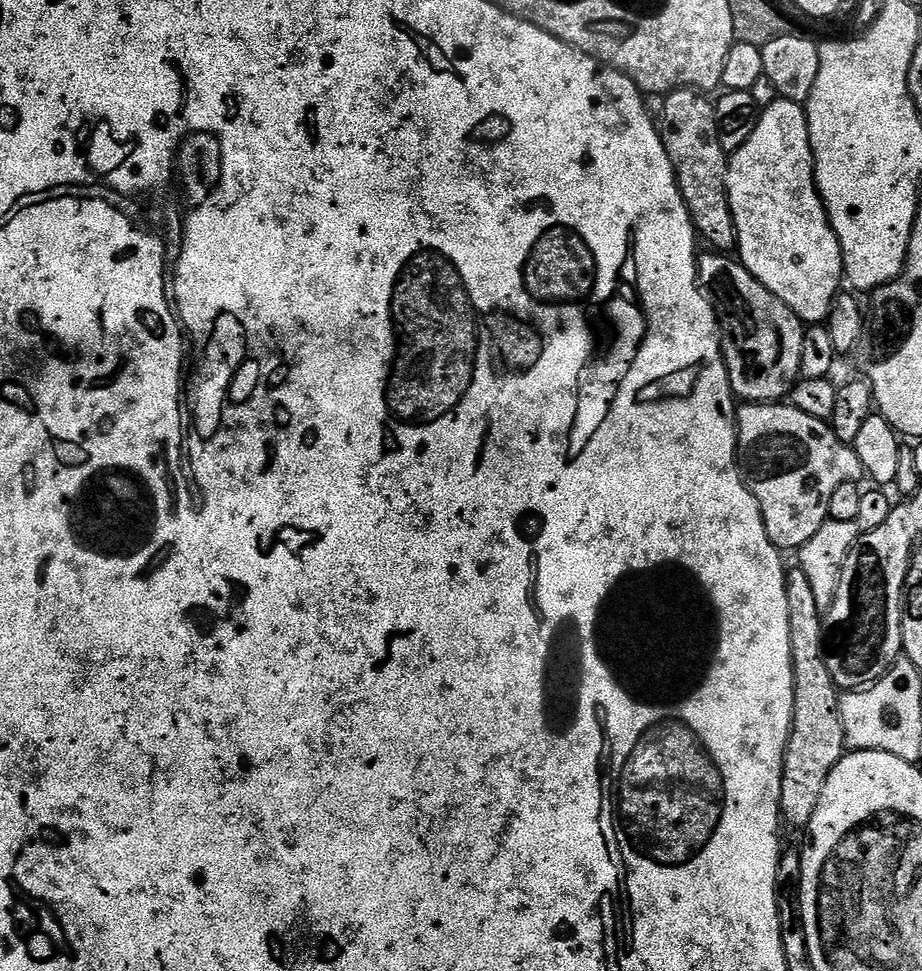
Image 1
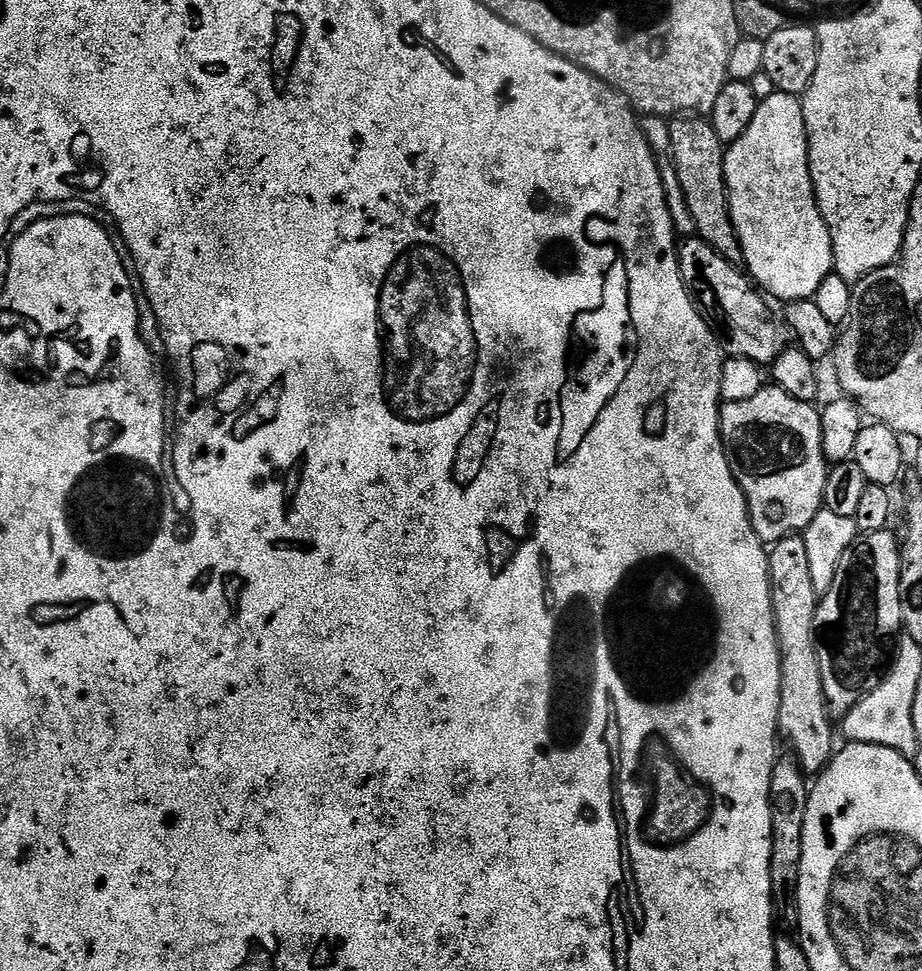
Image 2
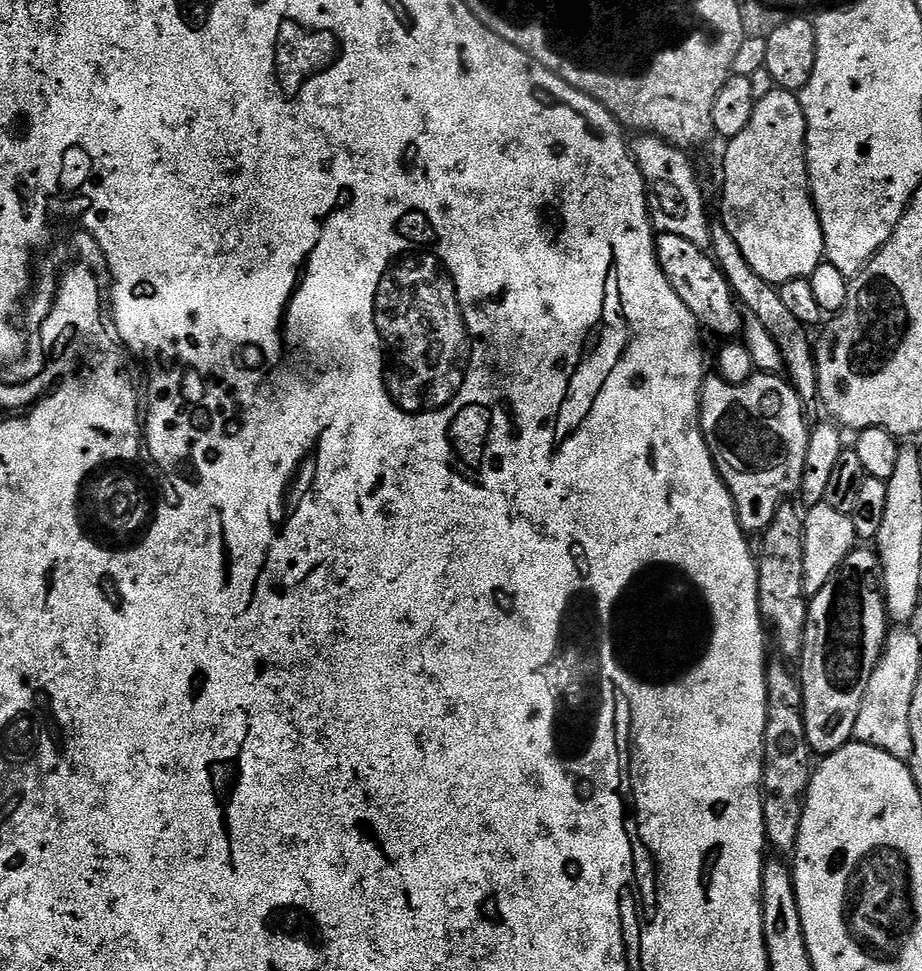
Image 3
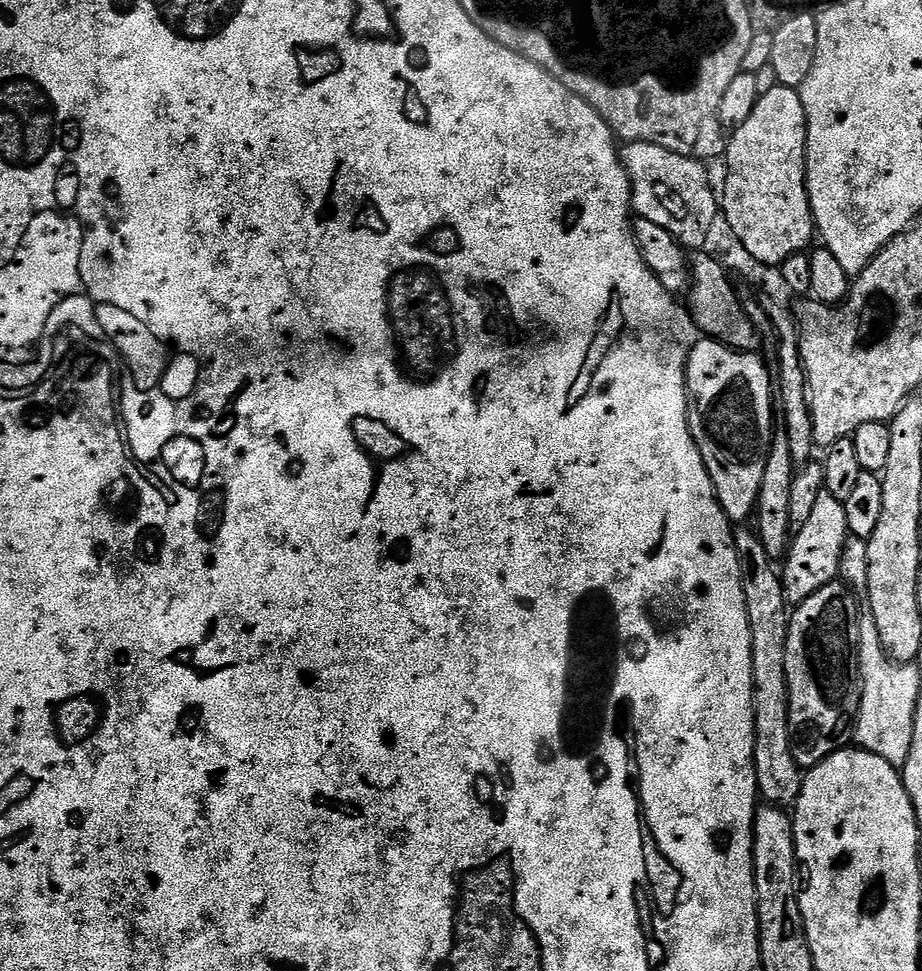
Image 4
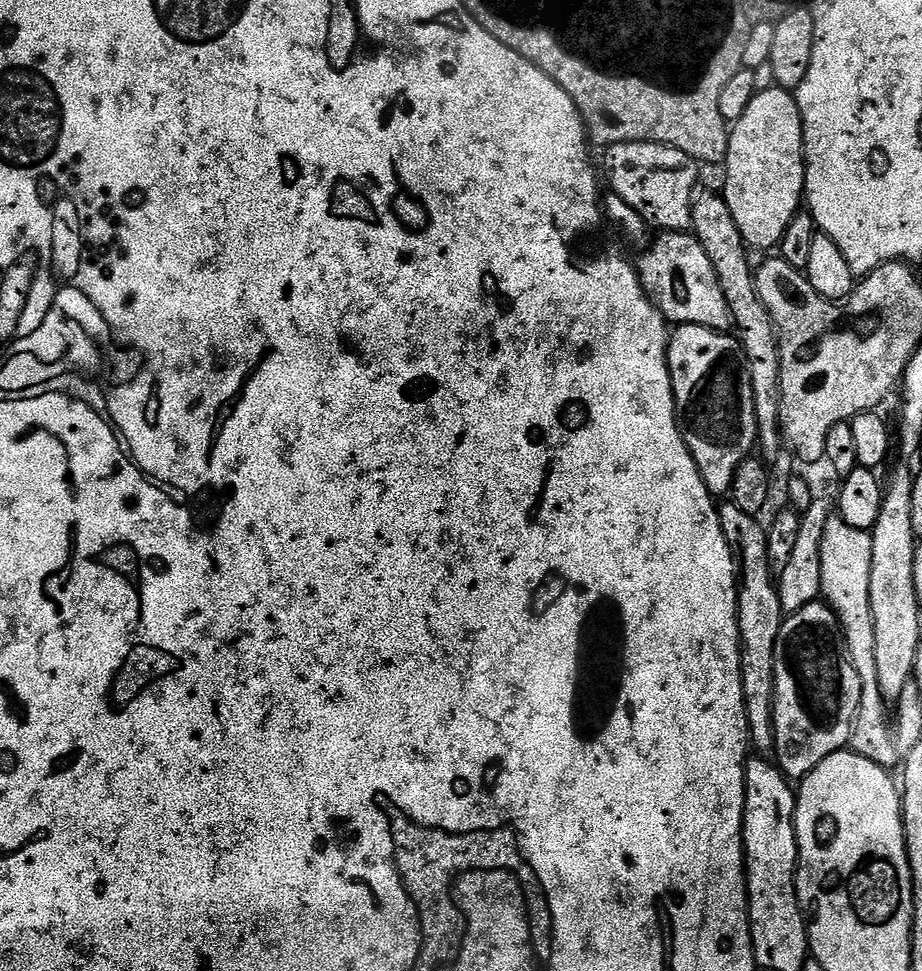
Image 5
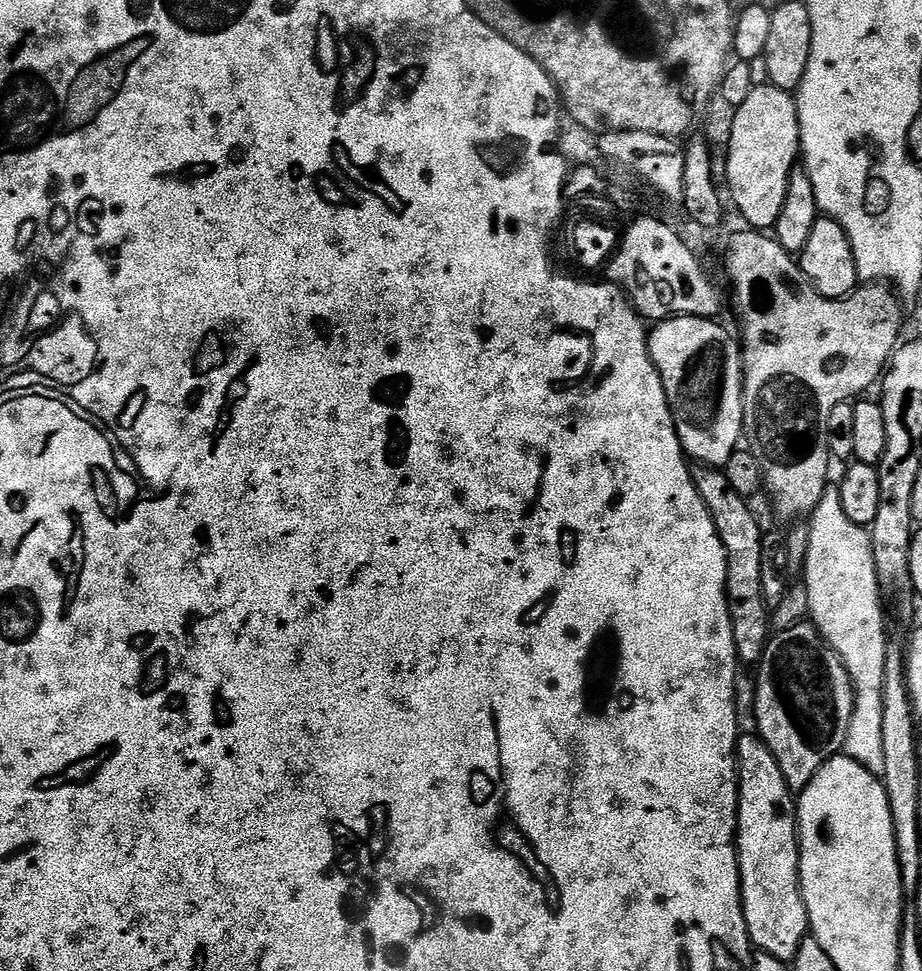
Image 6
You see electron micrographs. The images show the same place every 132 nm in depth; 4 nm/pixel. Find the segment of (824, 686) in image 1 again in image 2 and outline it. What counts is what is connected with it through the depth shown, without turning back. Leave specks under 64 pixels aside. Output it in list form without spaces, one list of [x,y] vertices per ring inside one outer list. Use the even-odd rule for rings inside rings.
[[[803,535],[787,536],[767,549],[768,581],[776,641],[780,651],[780,726],[791,751],[806,774],[819,774],[828,767],[837,751],[832,733],[834,718],[828,713],[826,690],[822,686],[822,666],[818,666],[818,650],[814,618],[820,597],[814,590]]]

